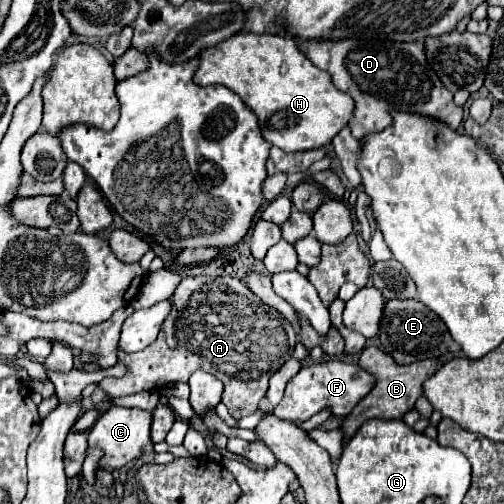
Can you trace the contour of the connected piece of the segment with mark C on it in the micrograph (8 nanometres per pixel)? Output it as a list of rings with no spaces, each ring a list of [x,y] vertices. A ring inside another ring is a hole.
[[[112,406],[106,414],[100,416],[100,420],[94,424],[88,446],[100,446],[104,450],[104,458],[100,460],[100,468],[116,470],[126,466],[128,462],[140,458],[142,454],[152,452],[152,440],[150,440],[150,424],[152,424],[152,412],[140,410],[140,408],[124,408],[124,406]]]

